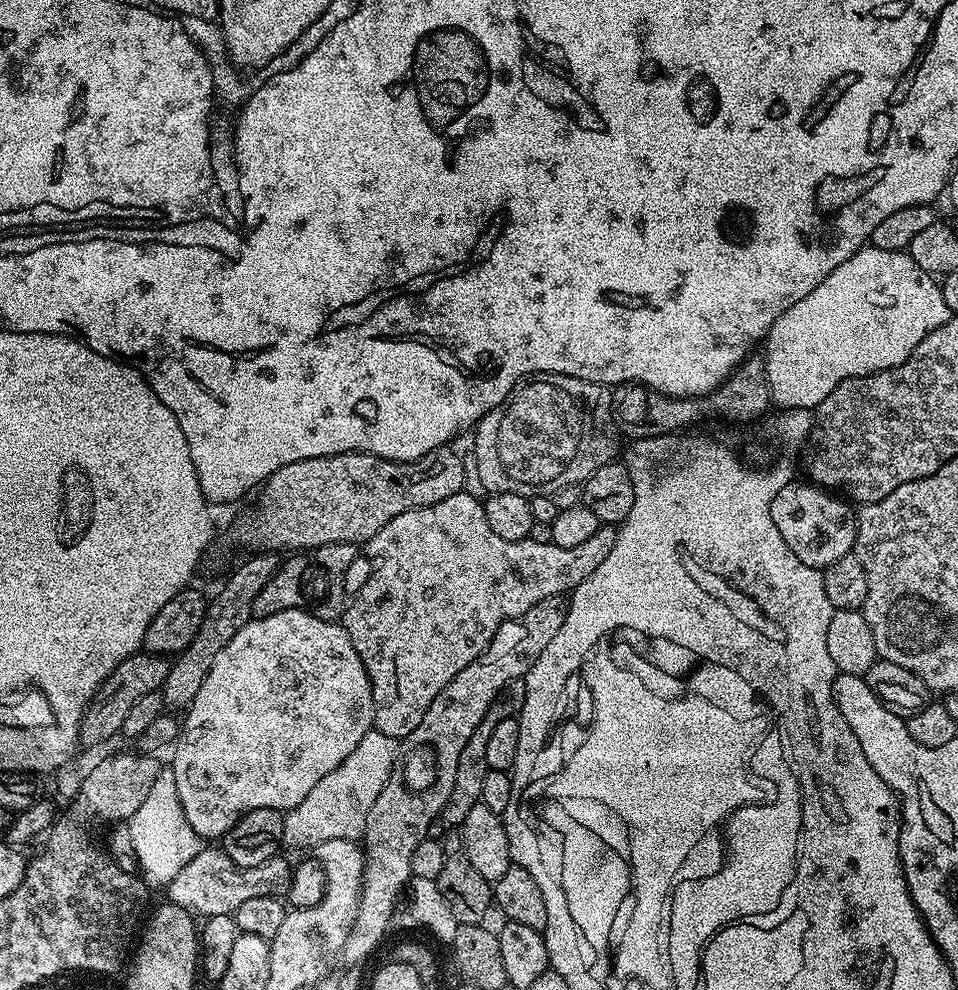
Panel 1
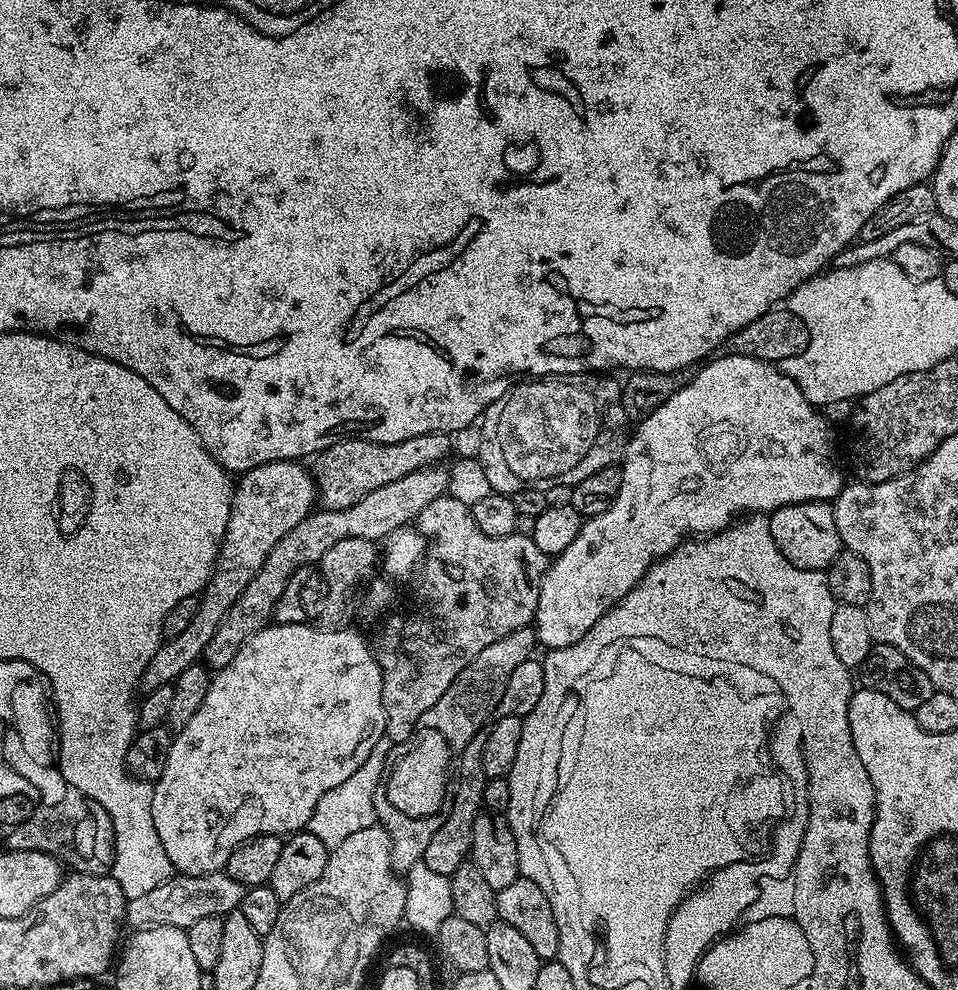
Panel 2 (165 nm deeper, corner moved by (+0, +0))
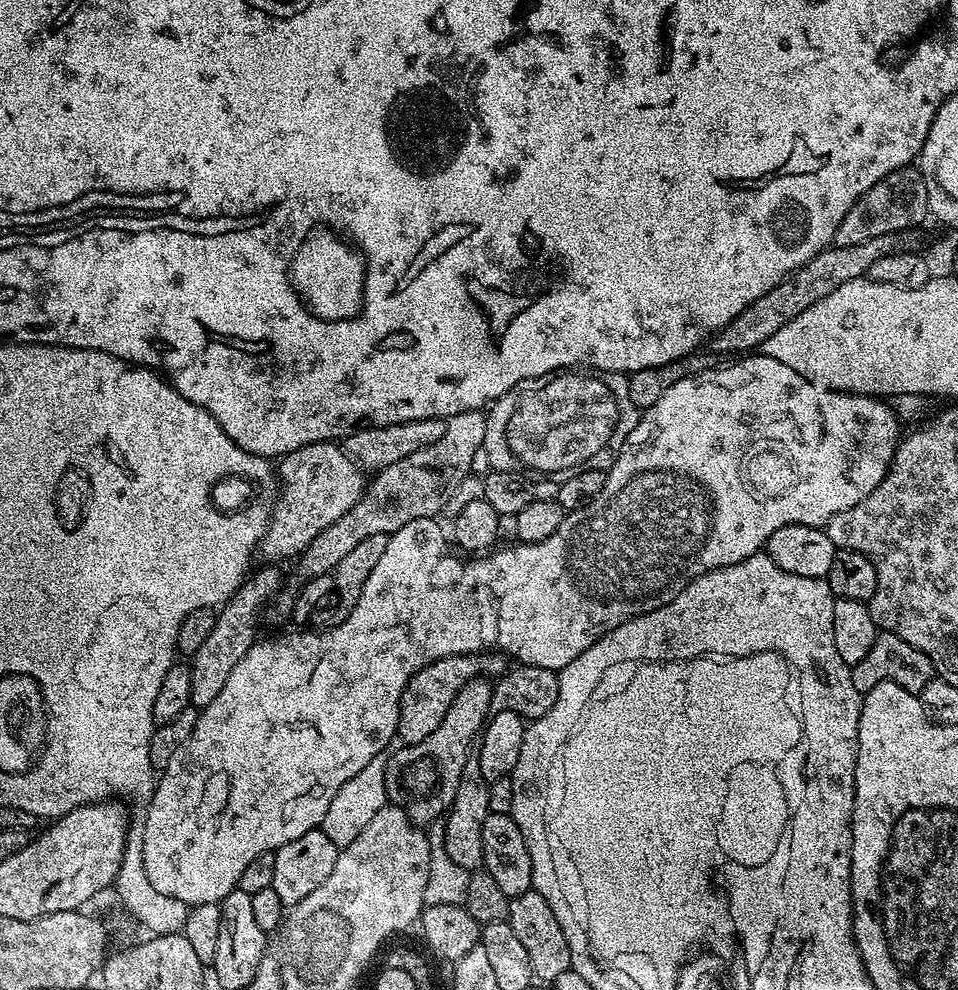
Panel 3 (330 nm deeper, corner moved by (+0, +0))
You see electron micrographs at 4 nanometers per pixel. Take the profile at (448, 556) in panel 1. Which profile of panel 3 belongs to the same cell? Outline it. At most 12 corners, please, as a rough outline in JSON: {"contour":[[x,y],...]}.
{"contour":[[500,654],[447,656],[406,682],[396,735],[434,734],[471,680],[499,678]]}

